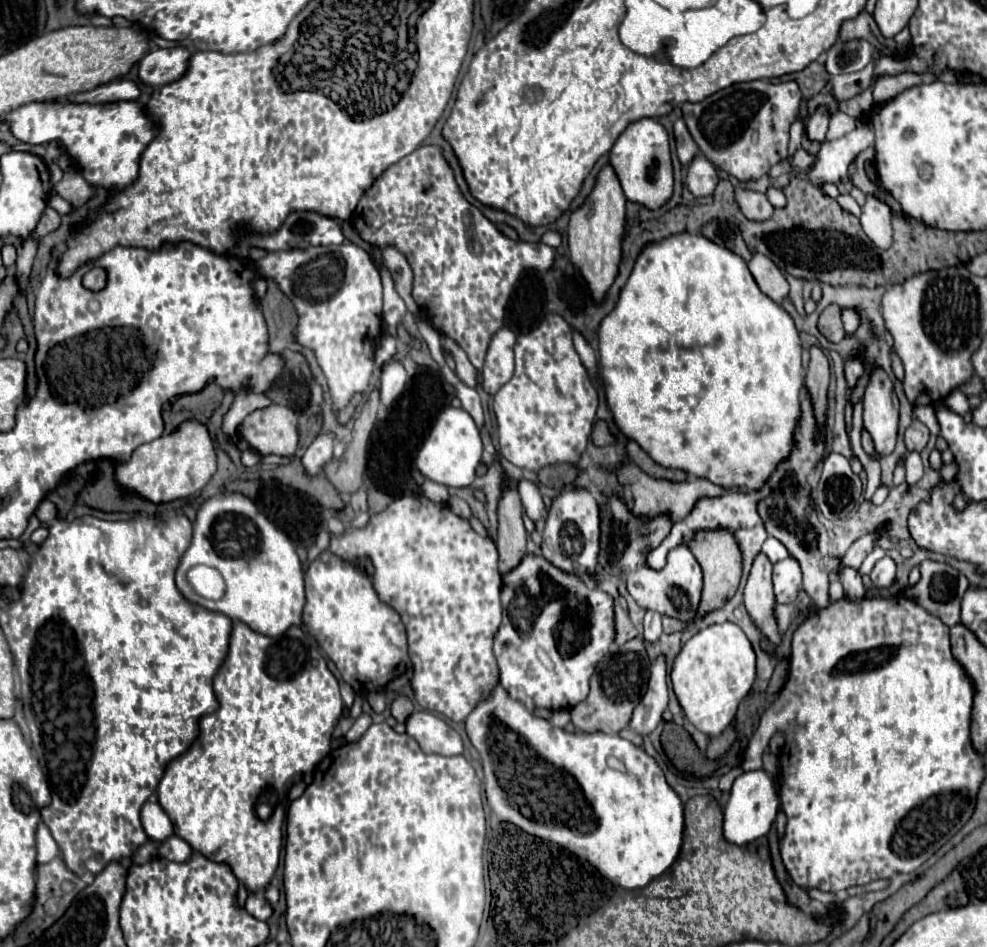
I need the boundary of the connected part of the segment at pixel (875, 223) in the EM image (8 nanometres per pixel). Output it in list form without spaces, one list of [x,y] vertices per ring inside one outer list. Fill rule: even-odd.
[[[867,195],[867,203],[861,209],[861,229],[879,249],[891,247],[891,211],[875,195]]]

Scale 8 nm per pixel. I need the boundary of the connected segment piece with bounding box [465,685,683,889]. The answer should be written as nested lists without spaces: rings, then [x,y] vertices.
[[[497,685],[497,689],[493,691],[493,695],[489,699],[481,701],[481,705],[477,705],[477,709],[473,709],[473,713],[465,719],[465,727],[467,727],[467,735],[473,743],[473,747],[481,755],[483,773],[485,773],[485,783],[483,785],[485,785],[485,793],[487,793],[487,803],[489,803],[491,811],[499,817],[499,821],[509,821],[509,823],[521,827],[523,831],[527,831],[529,835],[541,837],[545,841],[551,841],[551,843],[557,843],[557,845],[569,849],[577,857],[589,861],[611,883],[617,883],[625,889],[645,887],[653,877],[659,877],[677,859],[677,853],[679,853],[681,841],[683,841],[683,803],[679,801],[677,793],[667,785],[667,781],[663,777],[663,771],[659,769],[655,759],[649,757],[641,747],[633,745],[631,741],[627,741],[619,735],[607,735],[603,731],[597,731],[597,733],[569,733],[565,729],[559,729],[553,723],[549,723],[547,719],[541,719],[541,717],[535,717],[533,713],[529,713],[525,709],[525,705],[521,705],[519,701],[513,701],[501,685]]]

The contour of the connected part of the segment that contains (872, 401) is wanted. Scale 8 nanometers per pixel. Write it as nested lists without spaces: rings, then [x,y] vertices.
[[[875,367],[863,395],[863,425],[873,437],[875,451],[883,457],[895,449],[897,423],[899,401],[893,391],[893,383],[881,367]]]

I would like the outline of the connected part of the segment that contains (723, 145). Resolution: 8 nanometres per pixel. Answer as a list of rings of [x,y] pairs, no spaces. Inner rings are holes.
[[[747,81],[747,83],[735,83],[731,87],[725,87],[709,97],[705,97],[699,103],[683,103],[683,119],[687,123],[687,129],[691,129],[691,137],[699,145],[701,153],[711,161],[715,167],[735,175],[739,181],[759,179],[761,175],[769,173],[773,165],[777,165],[781,159],[787,157],[787,141],[789,141],[789,125],[797,119],[801,105],[801,91],[795,81],[787,83],[771,83],[771,81]]]

